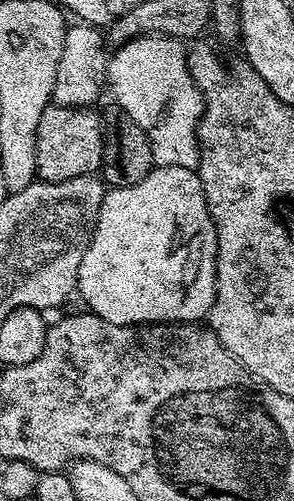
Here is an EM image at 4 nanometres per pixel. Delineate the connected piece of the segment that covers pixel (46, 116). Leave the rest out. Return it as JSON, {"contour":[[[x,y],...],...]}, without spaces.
{"contour":[[[75,106],[45,107],[39,116],[39,128],[35,136],[35,160],[37,178],[47,182],[71,180],[75,176],[97,174],[105,160],[105,131],[103,118],[93,108]]]}

